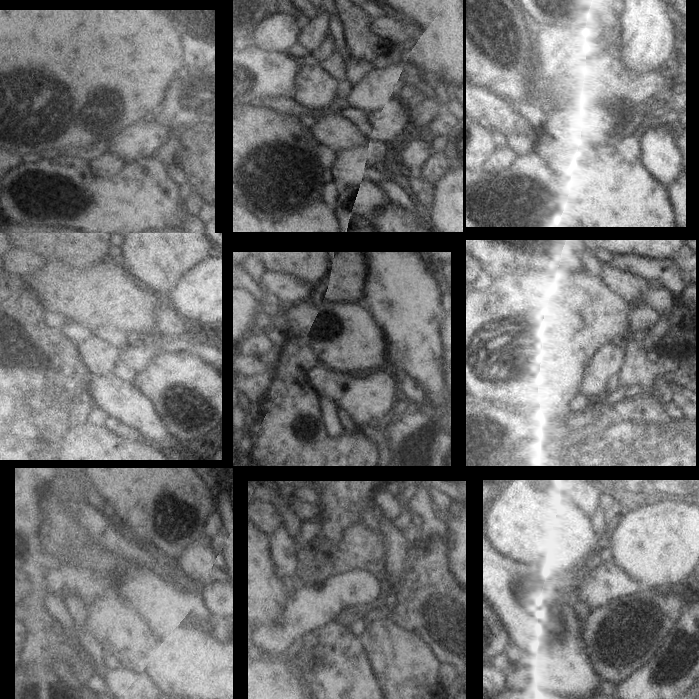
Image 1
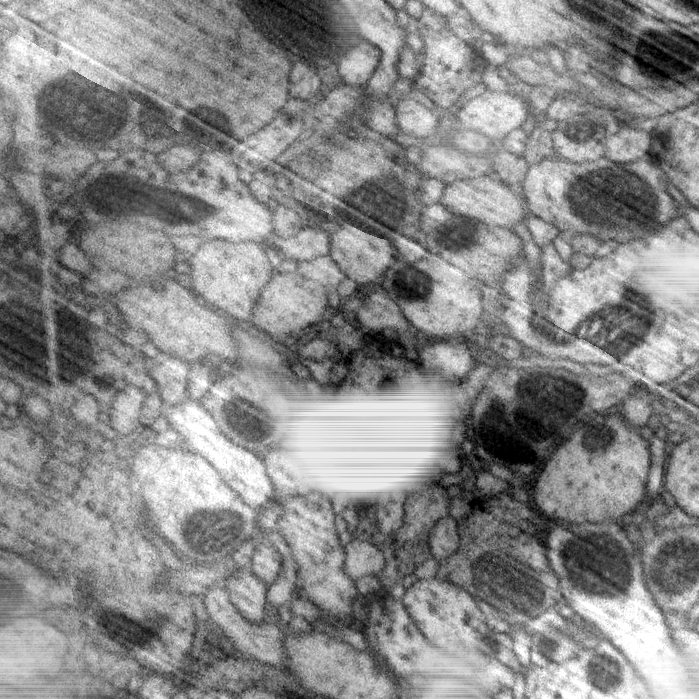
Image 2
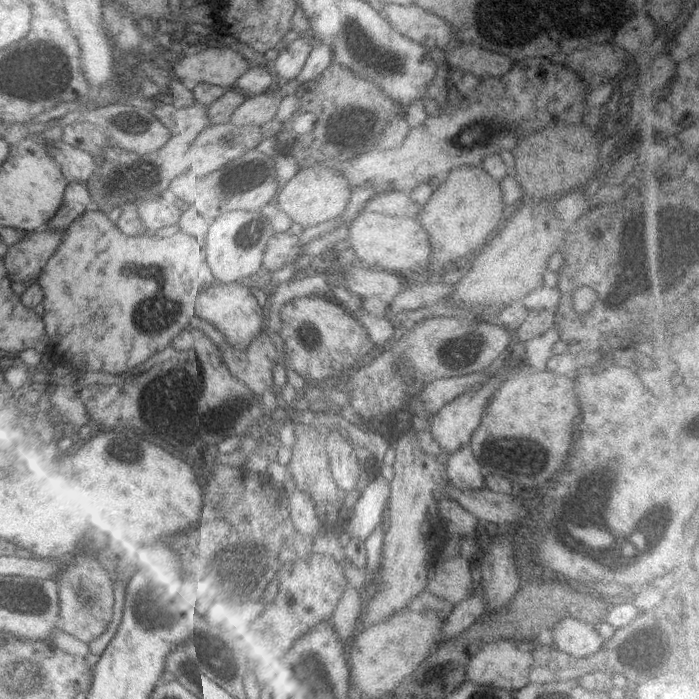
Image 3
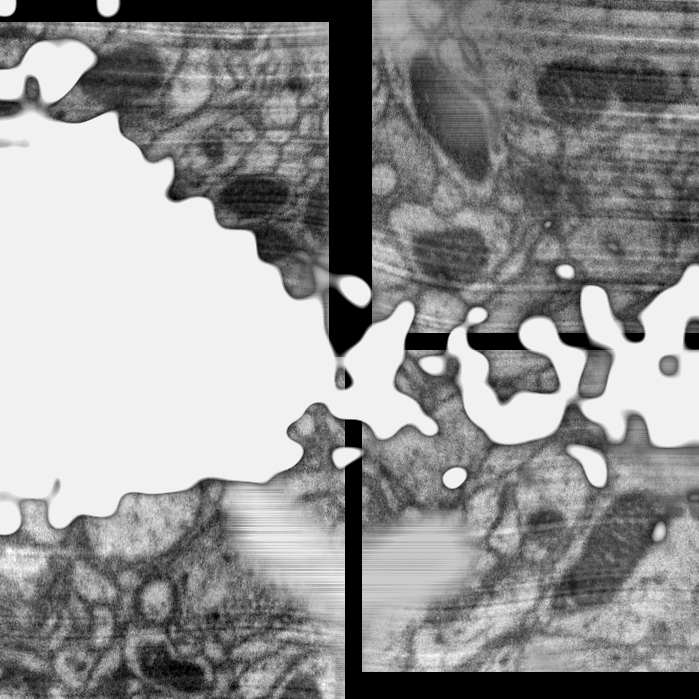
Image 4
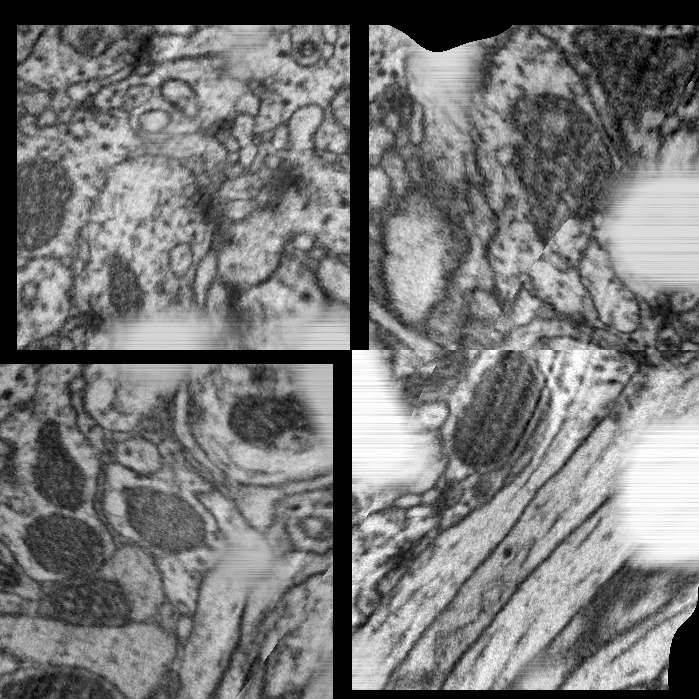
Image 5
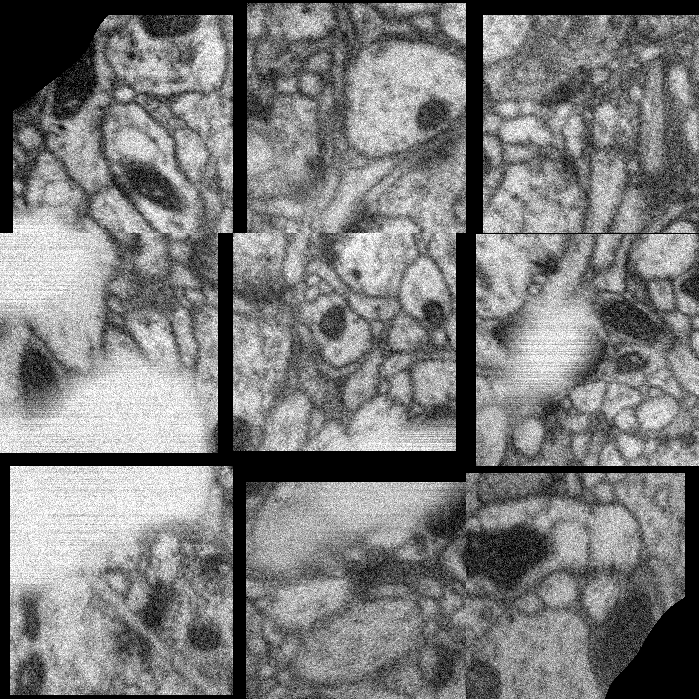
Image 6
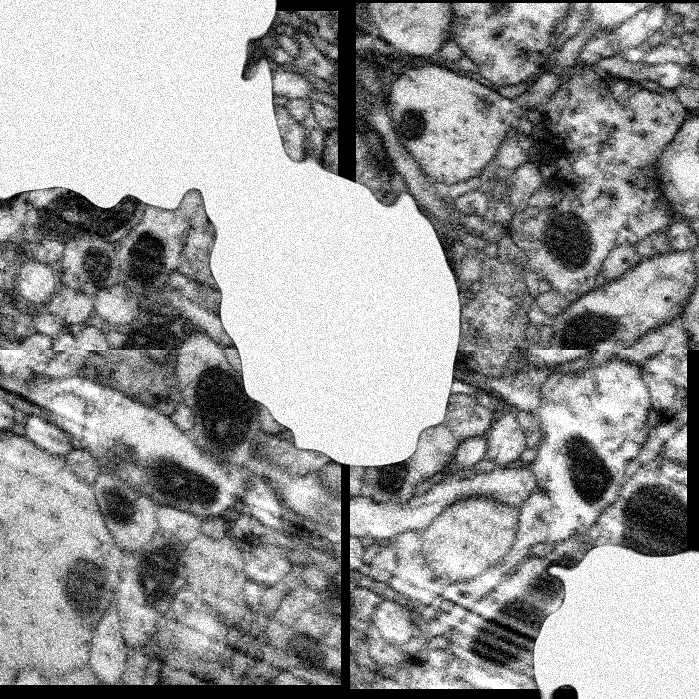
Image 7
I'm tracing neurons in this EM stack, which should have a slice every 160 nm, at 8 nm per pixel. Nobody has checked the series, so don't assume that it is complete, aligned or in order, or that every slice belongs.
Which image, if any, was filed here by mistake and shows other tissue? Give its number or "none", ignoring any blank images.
5

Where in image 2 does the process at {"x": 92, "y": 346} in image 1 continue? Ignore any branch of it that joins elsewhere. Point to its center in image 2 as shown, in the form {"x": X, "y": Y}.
{"x": 171, "y": 377}

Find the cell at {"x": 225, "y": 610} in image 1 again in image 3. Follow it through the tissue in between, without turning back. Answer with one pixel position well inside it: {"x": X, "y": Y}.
{"x": 464, "y": 472}

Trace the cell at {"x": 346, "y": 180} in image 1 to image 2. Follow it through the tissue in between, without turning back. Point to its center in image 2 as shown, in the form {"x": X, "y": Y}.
{"x": 487, "y": 200}

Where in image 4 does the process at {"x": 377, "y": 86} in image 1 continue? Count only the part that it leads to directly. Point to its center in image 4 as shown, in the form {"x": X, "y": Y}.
{"x": 282, "y": 110}

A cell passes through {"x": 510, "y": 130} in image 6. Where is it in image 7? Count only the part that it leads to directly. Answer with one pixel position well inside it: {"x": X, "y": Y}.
{"x": 289, "y": 84}

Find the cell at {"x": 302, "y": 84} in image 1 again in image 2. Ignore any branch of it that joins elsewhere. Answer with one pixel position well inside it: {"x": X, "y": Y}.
{"x": 414, "y": 120}

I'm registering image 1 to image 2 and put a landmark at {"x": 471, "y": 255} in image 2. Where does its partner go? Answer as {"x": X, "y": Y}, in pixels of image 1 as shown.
{"x": 353, "y": 279}

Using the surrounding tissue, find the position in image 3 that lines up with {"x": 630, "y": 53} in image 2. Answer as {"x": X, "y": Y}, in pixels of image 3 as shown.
{"x": 67, "y": 60}

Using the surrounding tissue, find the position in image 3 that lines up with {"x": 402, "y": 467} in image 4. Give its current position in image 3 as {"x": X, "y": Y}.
{"x": 360, "y": 412}

